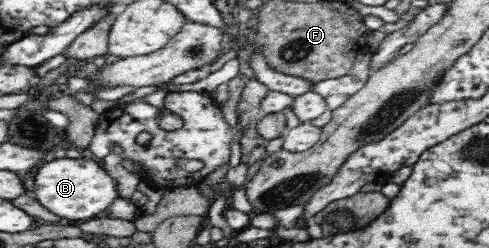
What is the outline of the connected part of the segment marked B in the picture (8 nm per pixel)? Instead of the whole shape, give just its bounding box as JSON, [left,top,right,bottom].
[34,156,120,223]

